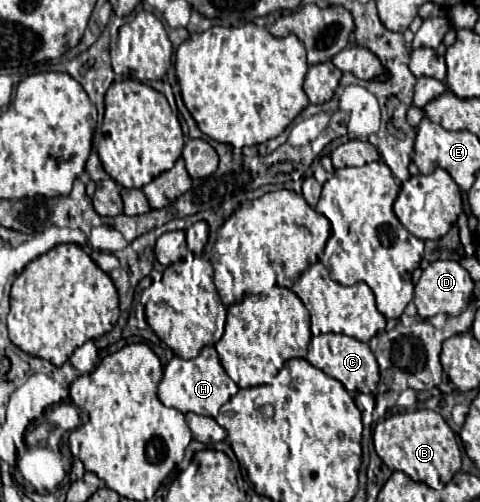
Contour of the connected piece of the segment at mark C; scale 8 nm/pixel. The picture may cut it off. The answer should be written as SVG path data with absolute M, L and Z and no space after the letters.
M327 333L327 335L317 335L309 343L309 353L307 361L321 369L325 375L341 381L347 391L361 391L361 393L371 393L377 387L379 381L379 367L375 361L373 351L369 349L367 343L357 341L349 335L337 335L337 333Z

